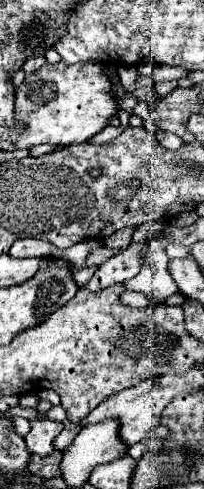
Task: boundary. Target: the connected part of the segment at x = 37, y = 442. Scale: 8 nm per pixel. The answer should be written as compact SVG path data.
M49 419L31 421L31 431L25 437L29 453L41 455L41 457L51 455L55 451L53 441L61 433L61 429L63 429L61 423L55 423L55 421L49 421Z

